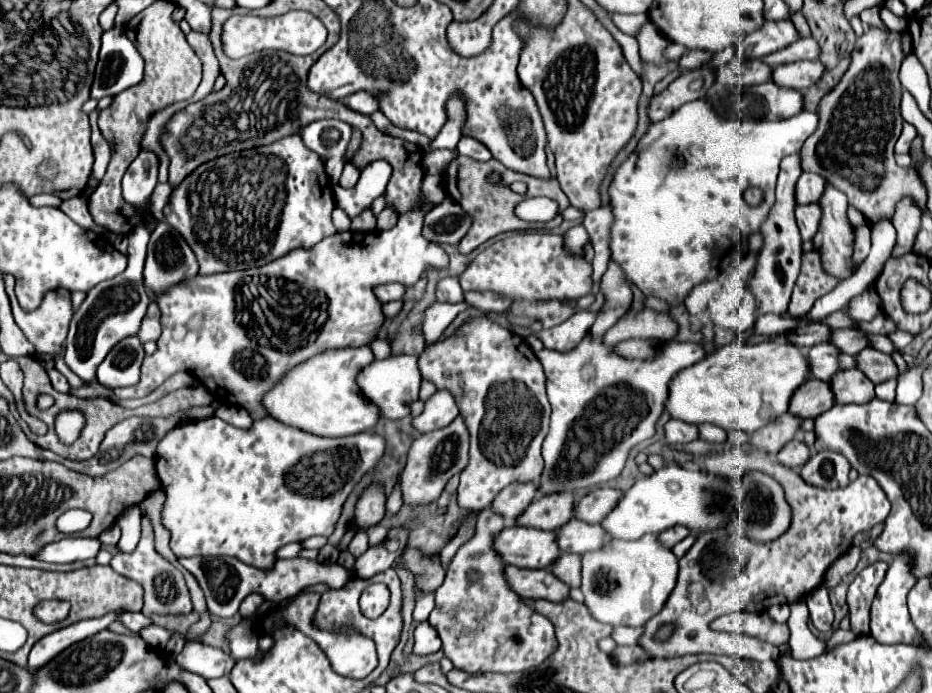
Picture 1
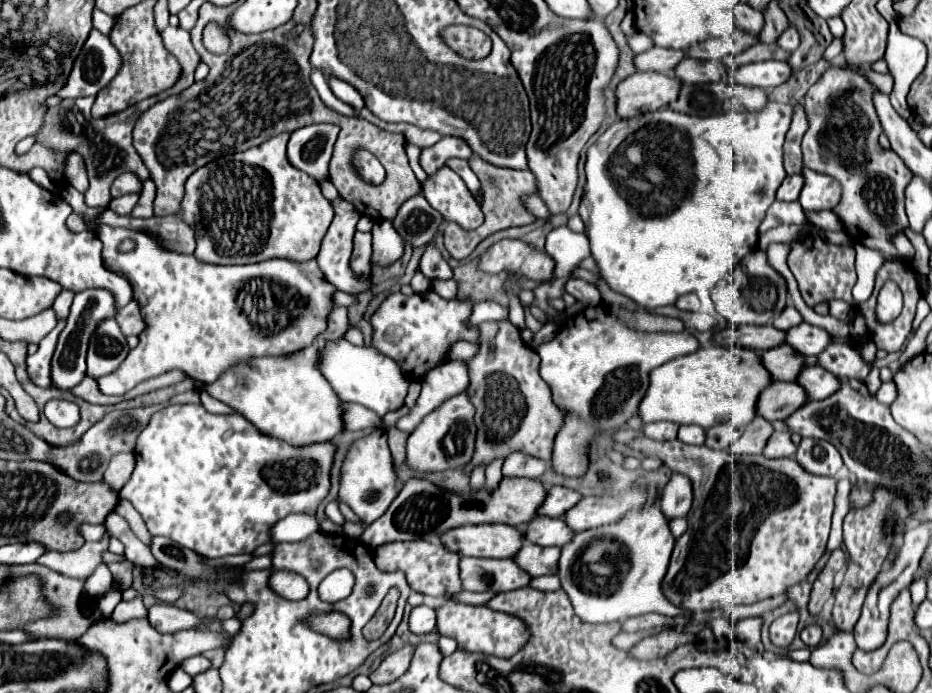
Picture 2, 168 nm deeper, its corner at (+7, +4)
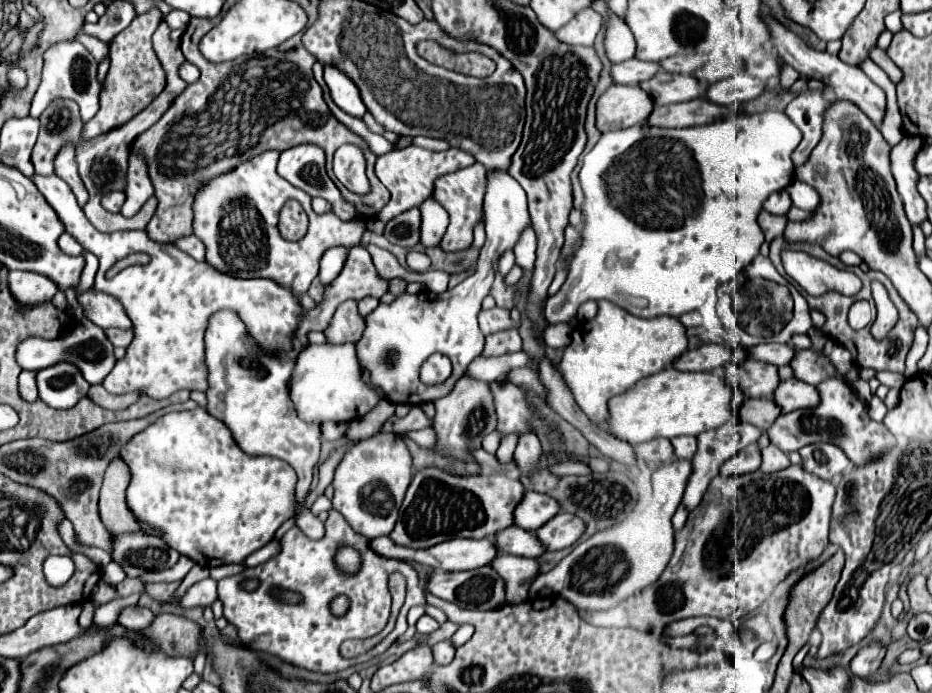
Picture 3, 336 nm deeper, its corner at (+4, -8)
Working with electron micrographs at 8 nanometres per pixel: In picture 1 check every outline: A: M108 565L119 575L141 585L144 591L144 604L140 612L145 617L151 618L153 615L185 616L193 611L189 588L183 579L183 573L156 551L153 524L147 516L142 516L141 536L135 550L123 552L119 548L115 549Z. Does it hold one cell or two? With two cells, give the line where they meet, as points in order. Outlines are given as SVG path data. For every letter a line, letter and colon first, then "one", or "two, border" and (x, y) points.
A: one

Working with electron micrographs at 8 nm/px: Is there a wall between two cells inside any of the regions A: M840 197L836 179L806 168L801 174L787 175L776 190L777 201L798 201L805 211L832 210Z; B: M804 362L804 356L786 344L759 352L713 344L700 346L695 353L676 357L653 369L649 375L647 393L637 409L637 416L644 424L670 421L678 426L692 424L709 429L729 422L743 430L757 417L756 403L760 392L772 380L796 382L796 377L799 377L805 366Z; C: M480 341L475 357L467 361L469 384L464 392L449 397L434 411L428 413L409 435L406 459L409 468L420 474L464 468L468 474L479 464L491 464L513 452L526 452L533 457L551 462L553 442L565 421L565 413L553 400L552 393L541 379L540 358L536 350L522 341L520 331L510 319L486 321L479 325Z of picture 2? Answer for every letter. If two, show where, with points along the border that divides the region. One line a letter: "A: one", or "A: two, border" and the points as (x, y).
A: two, border (801, 173), (803, 184), (797, 196), (798, 200)
B: two, border (759, 352), (759, 359), (772, 379)
C: two, border (465, 389), (474, 407), (476, 436), (474, 452), (463, 467)

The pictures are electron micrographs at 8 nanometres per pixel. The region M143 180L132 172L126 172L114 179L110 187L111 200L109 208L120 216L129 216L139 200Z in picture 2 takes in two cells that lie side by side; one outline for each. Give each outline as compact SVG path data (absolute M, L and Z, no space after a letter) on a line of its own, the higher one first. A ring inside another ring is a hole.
M126 172L123 175L119 175L114 179L110 187L111 198L118 198L127 193L142 192L143 180L136 177L136 174L132 172Z
M140 192L127 193L126 195L122 195L118 198L111 198L108 207L112 209L113 213L120 216L129 216L139 200L139 195Z

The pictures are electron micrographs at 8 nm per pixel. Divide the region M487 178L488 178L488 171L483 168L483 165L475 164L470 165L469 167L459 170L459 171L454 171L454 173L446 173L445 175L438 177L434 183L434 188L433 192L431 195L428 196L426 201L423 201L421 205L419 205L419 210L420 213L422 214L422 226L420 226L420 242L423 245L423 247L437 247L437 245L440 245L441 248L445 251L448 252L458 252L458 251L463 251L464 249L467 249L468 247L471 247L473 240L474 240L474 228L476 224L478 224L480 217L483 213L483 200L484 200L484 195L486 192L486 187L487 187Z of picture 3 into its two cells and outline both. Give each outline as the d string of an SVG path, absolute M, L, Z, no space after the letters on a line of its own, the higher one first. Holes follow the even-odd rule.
M475 162L475 164L465 169L454 171L454 173L446 173L436 179L431 196L434 197L434 201L437 201L443 207L444 211L447 211L450 219L440 244L443 250L458 252L471 247L474 240L474 228L483 213L482 205L487 187L487 178L488 171L483 168L483 165Z
M429 195L426 201L419 205L420 213L422 214L422 226L420 226L420 242L423 247L437 247L443 240L443 235L449 225L449 217L447 211L434 197Z

